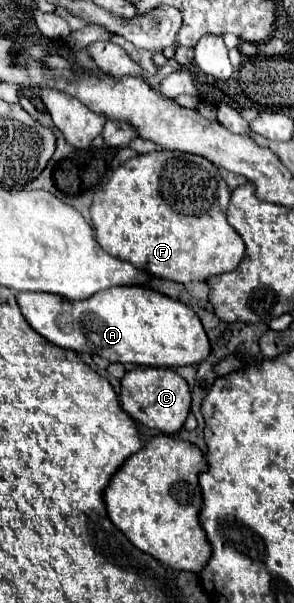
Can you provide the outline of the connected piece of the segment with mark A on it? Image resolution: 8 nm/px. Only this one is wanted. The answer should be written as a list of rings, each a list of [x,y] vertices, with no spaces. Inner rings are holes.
[[[140,286],[108,288],[88,300],[78,300],[78,302],[64,300],[62,296],[48,294],[48,292],[16,292],[16,300],[28,324],[48,342],[60,348],[72,348],[76,352],[86,352],[92,356],[98,354],[110,362],[176,368],[176,366],[200,364],[210,354],[210,340],[198,316],[186,304],[172,300],[150,288],[140,288]]]

